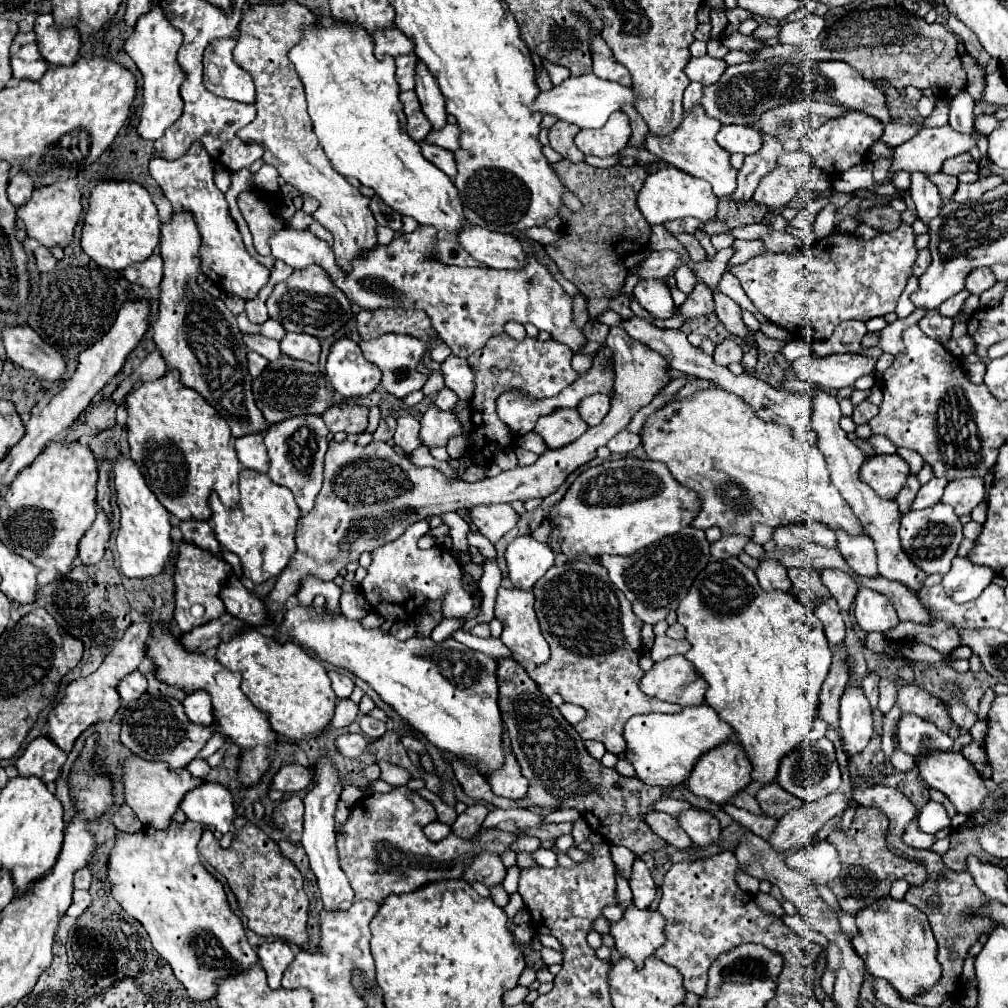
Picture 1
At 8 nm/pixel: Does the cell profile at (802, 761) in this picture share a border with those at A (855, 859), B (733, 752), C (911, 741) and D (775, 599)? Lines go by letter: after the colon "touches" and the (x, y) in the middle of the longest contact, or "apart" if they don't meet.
A: apart
B: apart
C: apart
D: touches (785, 756)

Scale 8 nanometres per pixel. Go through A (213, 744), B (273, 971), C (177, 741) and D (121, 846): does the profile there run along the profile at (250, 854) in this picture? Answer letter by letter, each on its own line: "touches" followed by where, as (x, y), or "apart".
A: apart
B: touches (275, 938)
C: apart
D: touches (197, 844)

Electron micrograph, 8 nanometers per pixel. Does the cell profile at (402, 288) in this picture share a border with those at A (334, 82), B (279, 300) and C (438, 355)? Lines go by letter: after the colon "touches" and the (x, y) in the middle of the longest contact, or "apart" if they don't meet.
A: touches (428, 226)
B: touches (330, 276)
C: touches (445, 343)

